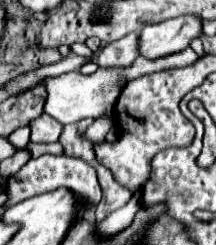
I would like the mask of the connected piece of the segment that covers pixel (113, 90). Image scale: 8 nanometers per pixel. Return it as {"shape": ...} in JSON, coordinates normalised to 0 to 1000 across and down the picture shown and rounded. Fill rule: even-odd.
{"shape":[[[870,192],[833,216],[806,216],[806,224],[778,224],[778,233],[750,233],[750,241],[722,241],[722,249],[694,249],[694,241],[667,241],[667,233],[639,233],[602,273],[583,282],[454,282],[444,298],[426,298],[417,314],[389,314],[380,298],[296,298],[296,306],[269,306],[269,314],[231,314],[231,322],[204,322],[194,339],[218,359],[218,433],[204,433],[204,457],[250,486],[269,486],[287,510],[315,510],[315,502],[352,502],[370,486],[398,486],[398,478],[481,478],[500,453],[528,445],[528,420],[556,388],[556,363],[583,331],[611,331],[648,306],[685,306],[685,298],[722,298],[722,290],[759,290],[759,282],[796,282],[796,273],[870,273],[889,265],[898,249],[917,241],[917,224]]]}

